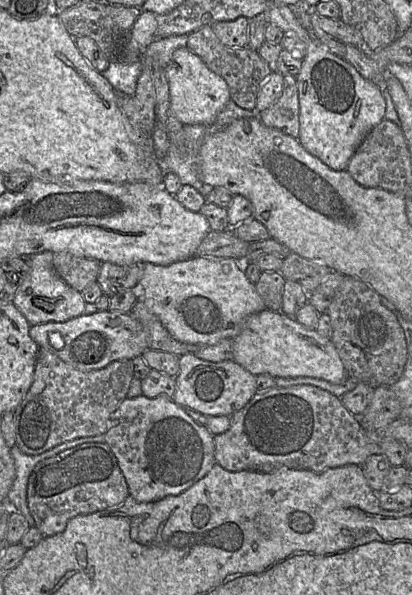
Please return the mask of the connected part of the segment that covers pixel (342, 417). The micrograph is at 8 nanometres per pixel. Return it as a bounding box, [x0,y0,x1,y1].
[214,385,378,472]

